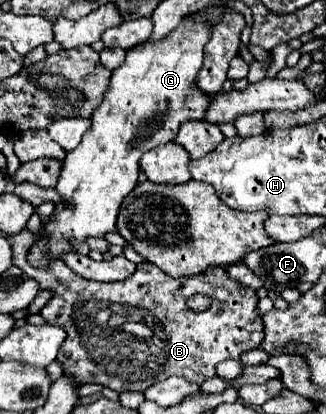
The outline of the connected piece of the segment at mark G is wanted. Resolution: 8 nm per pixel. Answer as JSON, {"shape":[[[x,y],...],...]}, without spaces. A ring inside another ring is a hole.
{"shape":[[[185,17],[165,41],[127,51],[125,63],[111,75],[103,103],[93,111],[91,129],[63,161],[55,189],[63,197],[65,207],[55,209],[51,219],[43,223],[43,231],[37,233],[29,249],[29,265],[47,269],[51,261],[75,251],[73,241],[85,243],[89,237],[105,237],[109,231],[115,231],[121,201],[137,185],[141,155],[173,141],[181,123],[201,119],[201,113],[205,113],[205,93],[195,89],[193,81],[203,65],[203,47],[209,41],[211,25]]]}

